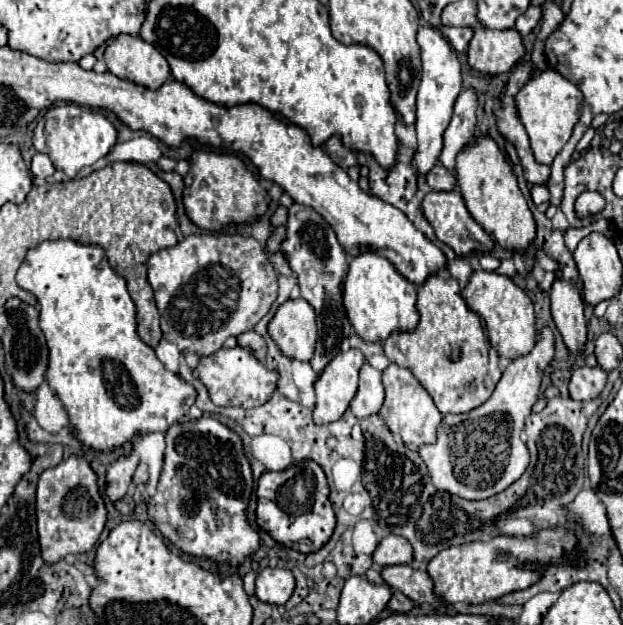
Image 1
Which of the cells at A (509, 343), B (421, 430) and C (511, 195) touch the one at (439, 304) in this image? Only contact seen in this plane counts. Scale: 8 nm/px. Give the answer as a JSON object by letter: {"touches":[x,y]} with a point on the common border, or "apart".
{"A":{"touches":[483,325]},"B":{"touches":[421,385]},"C":"apart"}

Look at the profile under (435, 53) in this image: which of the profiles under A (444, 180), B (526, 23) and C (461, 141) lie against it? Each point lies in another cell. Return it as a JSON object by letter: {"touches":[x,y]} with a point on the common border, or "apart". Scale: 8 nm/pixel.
{"A":{"touches":[431,168]},"B":"apart","C":{"touches":[448,125]}}

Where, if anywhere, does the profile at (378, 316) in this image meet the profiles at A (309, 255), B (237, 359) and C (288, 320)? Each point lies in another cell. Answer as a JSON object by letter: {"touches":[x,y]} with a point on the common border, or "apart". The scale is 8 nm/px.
{"A":{"touches":[342,295]},"B":"apart","C":"apart"}

